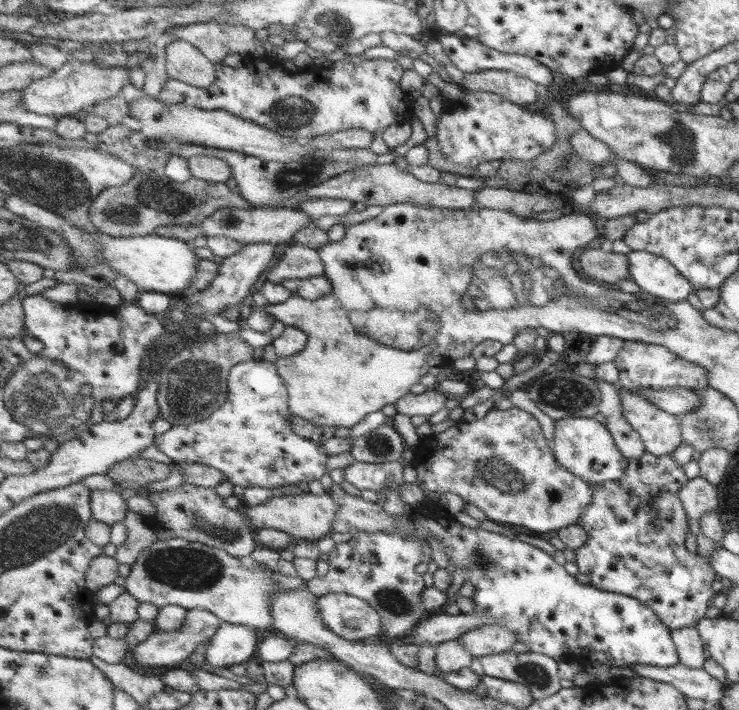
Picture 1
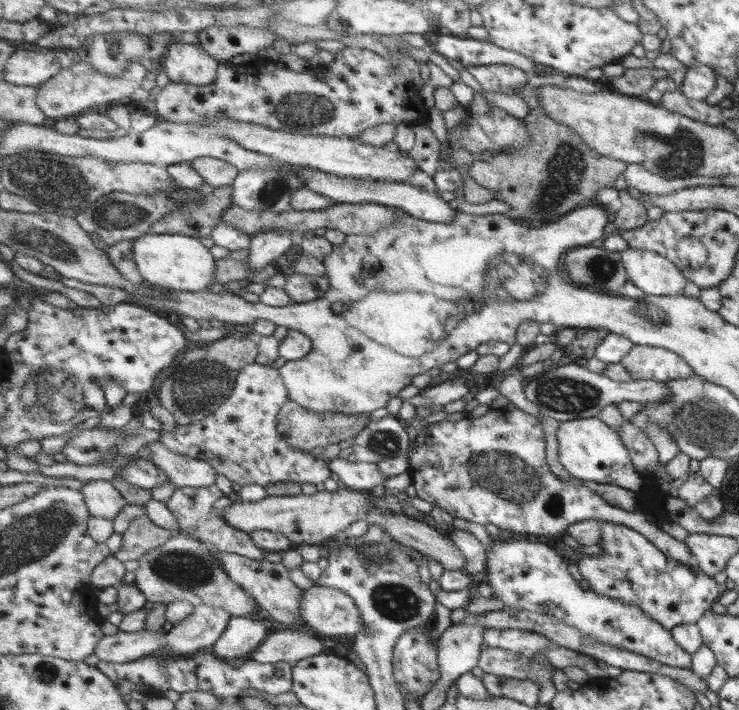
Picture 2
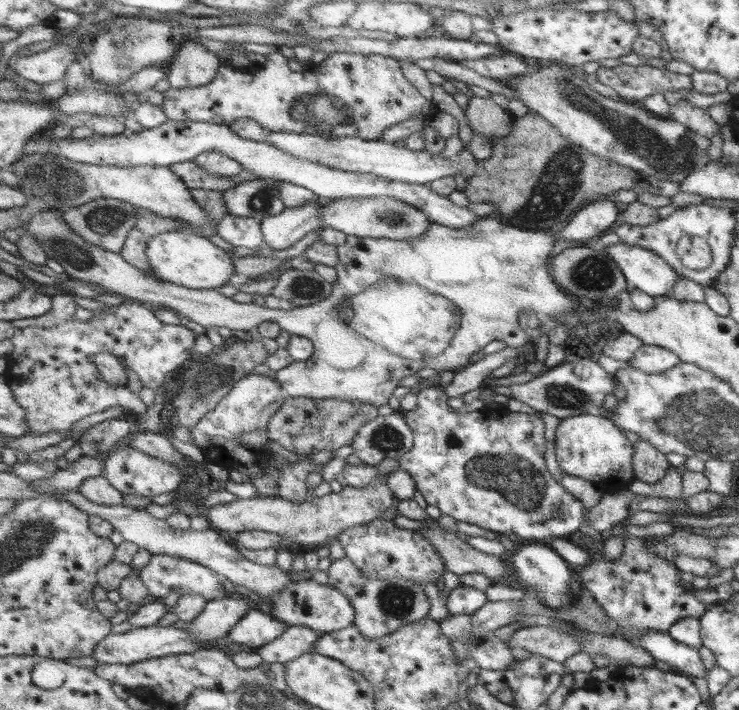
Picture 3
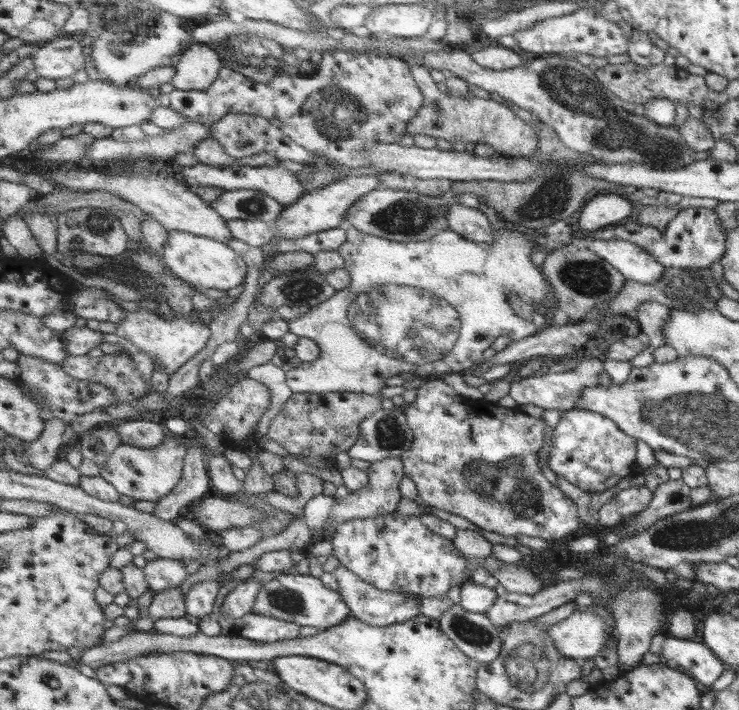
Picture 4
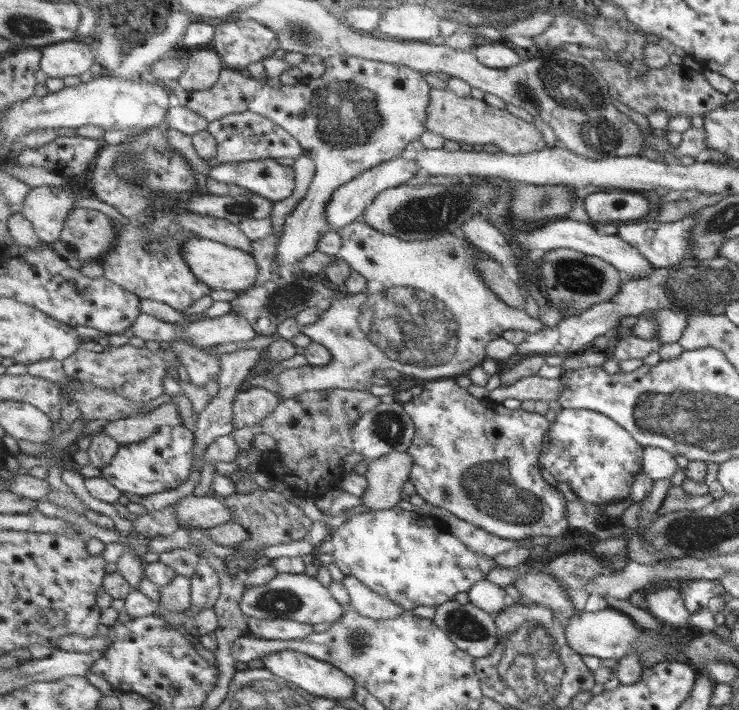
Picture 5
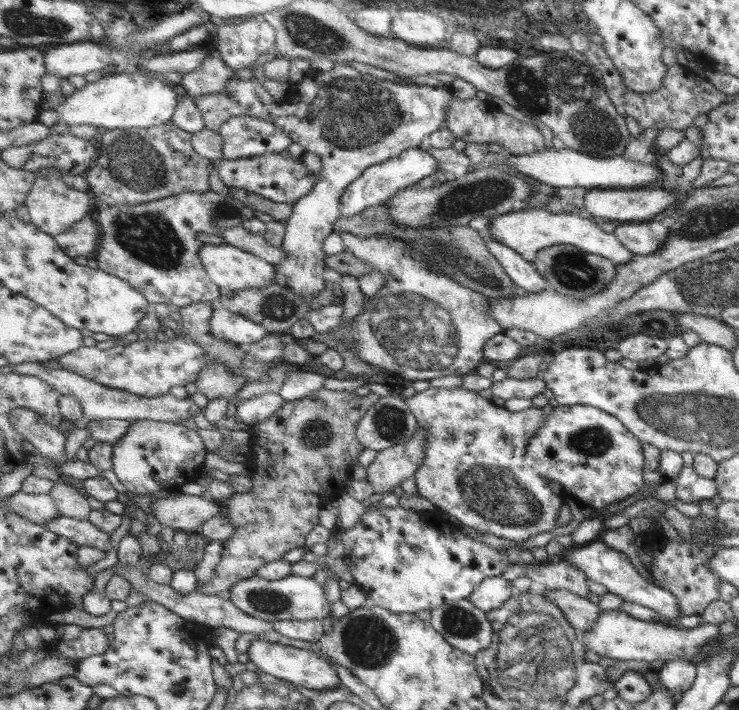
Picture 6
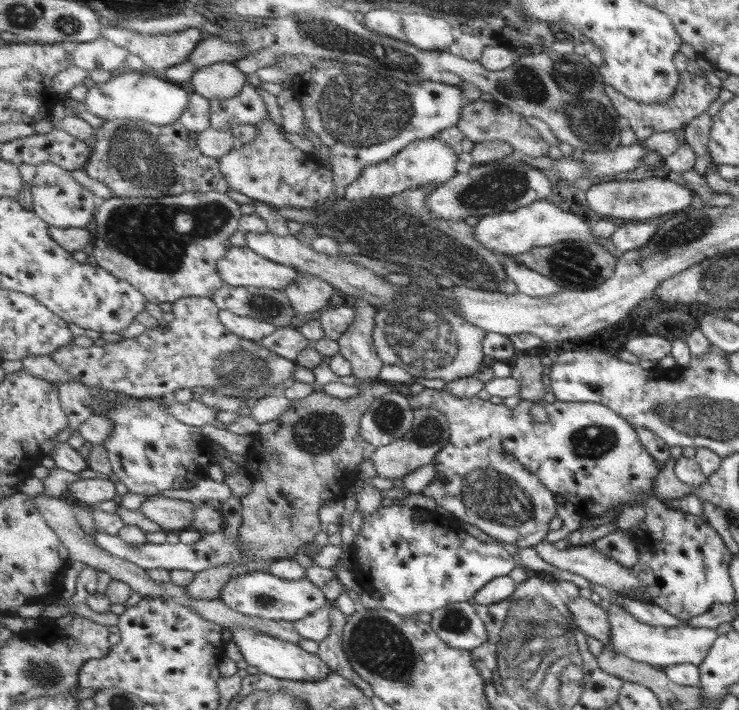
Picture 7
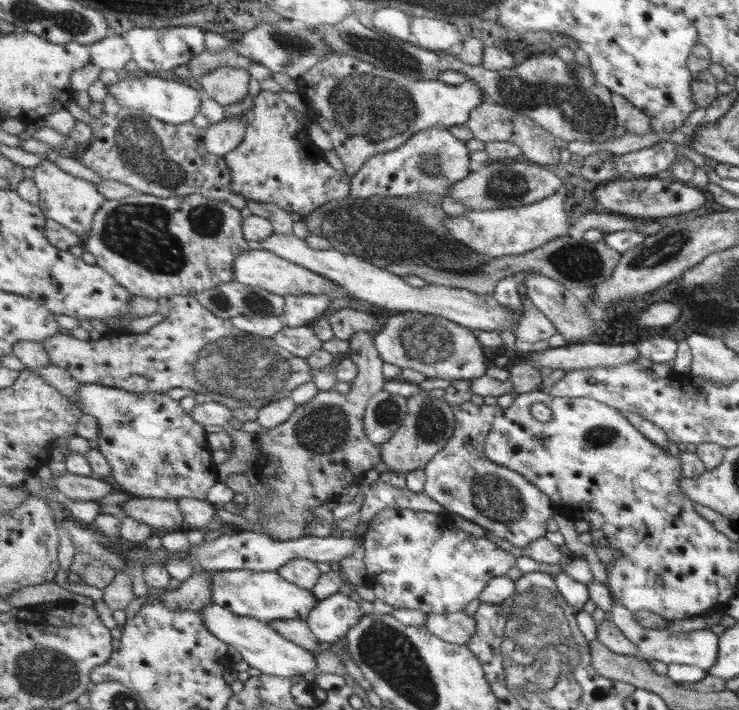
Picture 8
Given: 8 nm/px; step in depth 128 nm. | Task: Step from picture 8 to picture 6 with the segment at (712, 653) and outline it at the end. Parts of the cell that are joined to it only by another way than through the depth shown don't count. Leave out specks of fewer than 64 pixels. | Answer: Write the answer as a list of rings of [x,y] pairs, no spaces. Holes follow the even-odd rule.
[[[621,610],[602,611],[597,623],[581,635],[577,632],[577,636],[586,650],[596,652],[599,657],[605,656],[615,661],[634,660],[646,663],[656,660],[665,663],[677,659],[696,663],[702,654],[701,645],[713,638],[719,639],[718,626],[715,624],[702,624],[691,629],[677,629],[663,623],[636,620]]]

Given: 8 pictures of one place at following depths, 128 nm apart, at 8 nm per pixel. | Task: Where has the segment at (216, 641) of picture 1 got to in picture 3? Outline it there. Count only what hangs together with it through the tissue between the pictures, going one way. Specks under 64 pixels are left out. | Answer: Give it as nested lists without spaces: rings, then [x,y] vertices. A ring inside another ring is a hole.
[[[251,609],[237,622],[227,638],[233,644],[257,651],[261,646],[281,638],[287,628],[287,624],[277,620],[275,616]]]

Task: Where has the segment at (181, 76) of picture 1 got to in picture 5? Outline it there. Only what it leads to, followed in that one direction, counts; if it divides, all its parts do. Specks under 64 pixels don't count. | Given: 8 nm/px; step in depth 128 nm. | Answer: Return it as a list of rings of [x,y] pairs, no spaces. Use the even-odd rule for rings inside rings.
[[[191,49],[187,54],[185,73],[177,80],[177,86],[185,90],[209,90],[222,76],[225,68],[222,55],[215,49]]]

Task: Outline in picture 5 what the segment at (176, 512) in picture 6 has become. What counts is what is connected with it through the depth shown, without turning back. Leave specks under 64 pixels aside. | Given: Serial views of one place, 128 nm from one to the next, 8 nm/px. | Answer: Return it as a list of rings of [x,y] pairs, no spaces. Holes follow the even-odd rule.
[[[187,495],[175,503],[179,524],[185,528],[209,529],[233,521],[234,514],[223,499],[212,495]]]

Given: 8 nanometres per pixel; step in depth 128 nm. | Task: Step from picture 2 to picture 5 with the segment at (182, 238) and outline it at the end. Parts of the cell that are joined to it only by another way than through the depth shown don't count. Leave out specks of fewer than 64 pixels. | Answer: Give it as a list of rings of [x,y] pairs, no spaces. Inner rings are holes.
[[[191,235],[183,245],[182,258],[186,260],[187,267],[190,267],[193,274],[201,282],[211,286],[211,289],[232,290],[238,294],[249,290],[255,281],[259,280],[258,264],[255,263],[254,256],[246,251],[227,246],[226,243]]]

